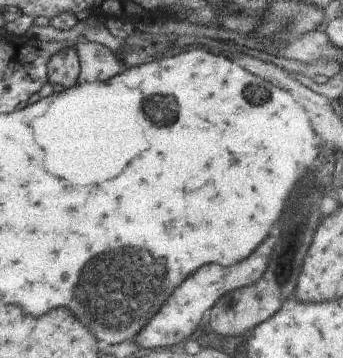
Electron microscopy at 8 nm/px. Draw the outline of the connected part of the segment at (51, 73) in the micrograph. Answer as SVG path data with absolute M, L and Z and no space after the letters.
M73 45L59 49L46 60L46 80L51 84L71 87L79 71L80 62Z

